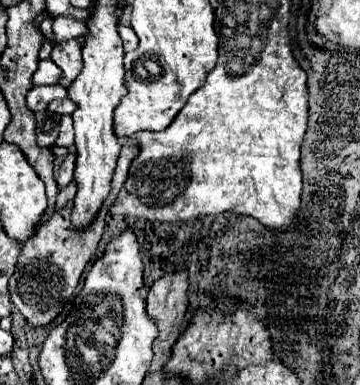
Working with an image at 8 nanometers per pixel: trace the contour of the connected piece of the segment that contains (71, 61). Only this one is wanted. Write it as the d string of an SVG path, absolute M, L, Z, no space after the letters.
M66 40L66 42L58 42L54 44L52 50L52 60L60 66L62 70L62 86L70 86L70 82L80 74L82 70L82 54L80 54L80 44L76 40Z

